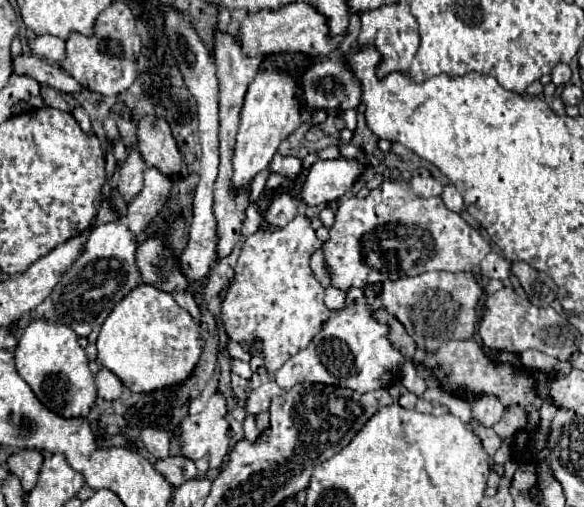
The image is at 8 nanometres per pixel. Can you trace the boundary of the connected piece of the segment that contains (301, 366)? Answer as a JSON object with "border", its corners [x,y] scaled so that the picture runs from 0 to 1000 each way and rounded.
{"border":[[[591,604],[584,611],[570,611],[567,627],[553,643],[553,651],[533,671],[533,679],[498,702],[474,734],[471,753],[495,769],[509,753],[550,753],[591,761],[611,773],[632,773],[646,765],[663,765],[676,753],[683,718],[693,702],[676,690],[663,667],[666,647],[659,639],[642,635],[639,604]]]}

